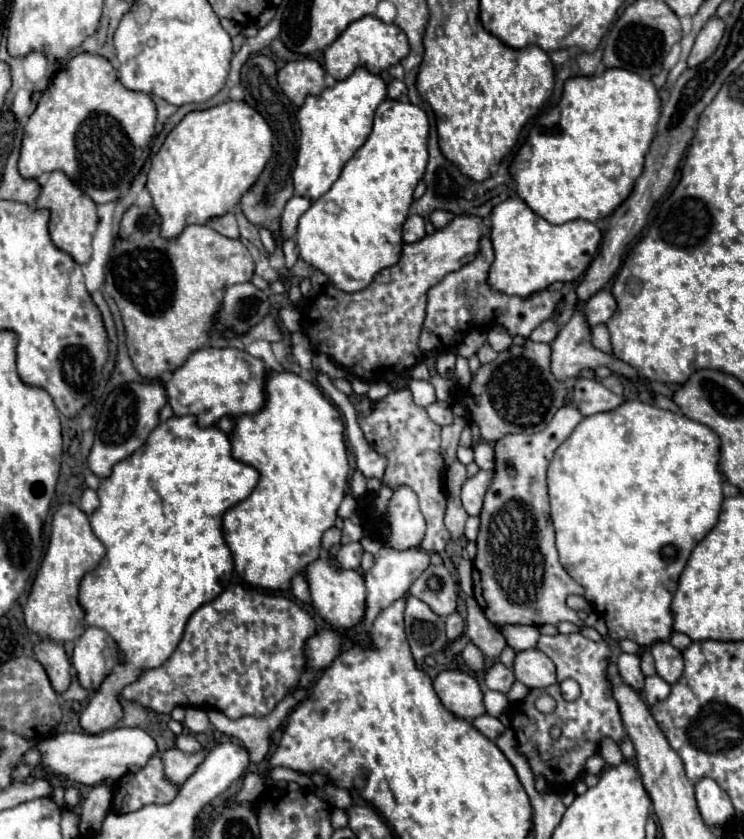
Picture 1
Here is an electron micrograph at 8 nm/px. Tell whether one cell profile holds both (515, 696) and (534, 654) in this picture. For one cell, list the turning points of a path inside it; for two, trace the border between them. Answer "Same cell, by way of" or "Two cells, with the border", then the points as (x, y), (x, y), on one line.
Two cells, with the border (516, 680), (523, 683), (523, 685), (526, 685), (530, 690)

